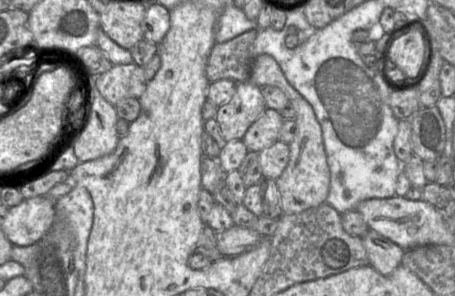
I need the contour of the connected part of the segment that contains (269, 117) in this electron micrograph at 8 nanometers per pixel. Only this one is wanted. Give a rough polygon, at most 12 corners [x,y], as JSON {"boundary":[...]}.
{"boundary":[[267,108],[242,138],[248,152],[277,142],[284,118]]}

